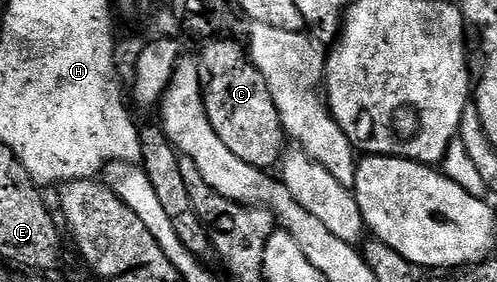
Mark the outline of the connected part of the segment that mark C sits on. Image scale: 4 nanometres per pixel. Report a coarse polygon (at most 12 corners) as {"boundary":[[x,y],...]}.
{"boundary":[[233,40],[199,55],[211,126],[237,158],[274,169],[281,117]]}

